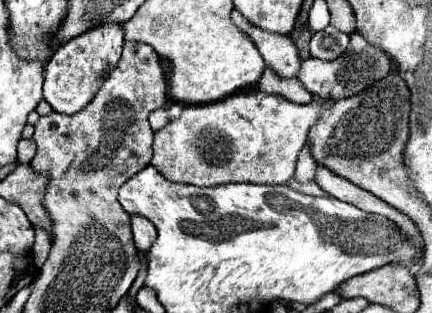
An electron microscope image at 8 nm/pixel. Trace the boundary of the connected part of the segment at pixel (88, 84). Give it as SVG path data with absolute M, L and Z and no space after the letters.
M105 24L101 28L91 28L89 32L85 32L85 36L77 36L77 40L71 40L69 44L63 44L45 64L43 98L51 104L51 108L61 114L75 114L83 110L119 62L123 42L123 28L119 24Z

